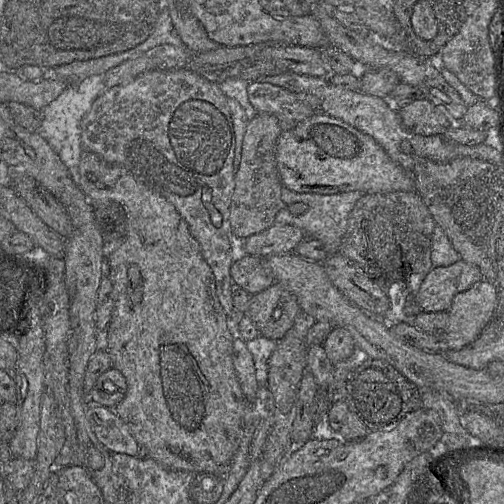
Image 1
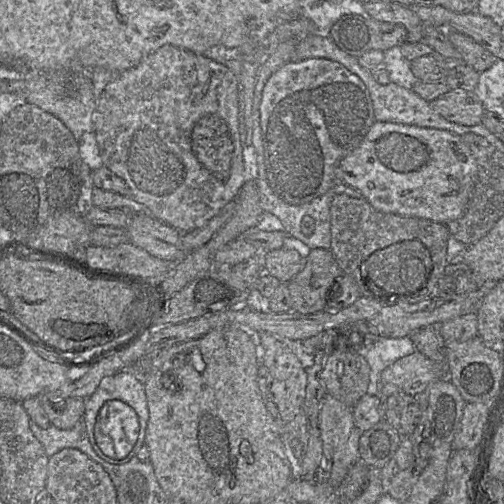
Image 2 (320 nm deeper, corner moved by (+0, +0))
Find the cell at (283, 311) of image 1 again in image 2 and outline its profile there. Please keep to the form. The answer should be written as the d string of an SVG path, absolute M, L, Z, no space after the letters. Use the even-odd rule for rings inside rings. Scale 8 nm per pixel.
M312 249L303 269L288 283L292 310L315 314L326 308L328 293L342 274L330 250Z

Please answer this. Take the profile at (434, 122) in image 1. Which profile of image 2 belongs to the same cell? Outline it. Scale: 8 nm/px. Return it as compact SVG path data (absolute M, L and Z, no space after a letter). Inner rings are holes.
M455 89L430 102L435 113L447 121L475 126L481 124L484 107L474 91Z

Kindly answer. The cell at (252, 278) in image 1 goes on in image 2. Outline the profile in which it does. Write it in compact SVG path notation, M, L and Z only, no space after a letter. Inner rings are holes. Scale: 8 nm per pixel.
M282 247L264 254L264 272L289 283L303 269L305 260L298 251Z

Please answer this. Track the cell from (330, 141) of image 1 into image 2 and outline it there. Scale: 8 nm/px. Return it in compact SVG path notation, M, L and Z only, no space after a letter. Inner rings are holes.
M377 121L363 141L345 156L336 168L339 182L360 191L375 210L444 225L464 214L475 183L475 174L475 159L461 136L435 128Z

